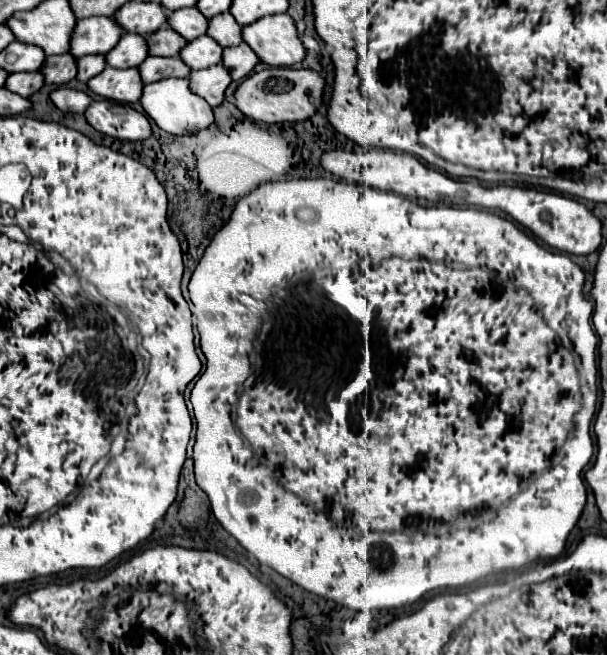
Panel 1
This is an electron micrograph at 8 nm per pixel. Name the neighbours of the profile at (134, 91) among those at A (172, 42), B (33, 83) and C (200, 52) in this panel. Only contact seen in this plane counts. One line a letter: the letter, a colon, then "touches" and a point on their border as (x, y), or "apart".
A: apart
B: apart
C: apart

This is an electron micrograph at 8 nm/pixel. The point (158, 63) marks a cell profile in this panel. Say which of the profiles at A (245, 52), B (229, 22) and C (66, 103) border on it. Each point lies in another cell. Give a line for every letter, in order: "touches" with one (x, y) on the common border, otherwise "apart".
A: apart
B: apart
C: apart

